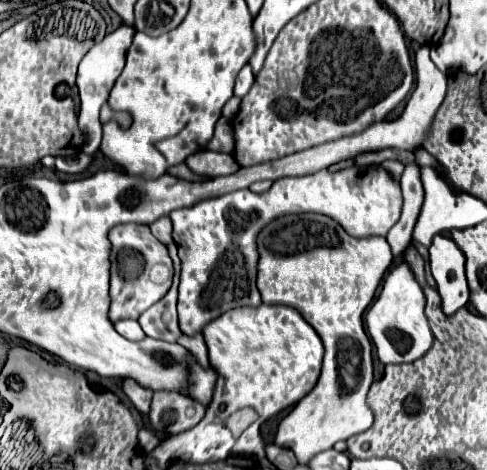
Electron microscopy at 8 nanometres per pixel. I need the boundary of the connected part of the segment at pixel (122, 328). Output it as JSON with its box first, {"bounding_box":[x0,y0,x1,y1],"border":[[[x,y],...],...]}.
{"bounding_box":[114,319,146,341],"border":[[[132,319],[116,321],[116,323],[114,323],[114,327],[116,327],[116,331],[118,331],[122,337],[126,337],[128,341],[142,341],[142,339],[146,337],[146,335],[144,335],[144,331],[140,329],[138,321],[132,321]]]}

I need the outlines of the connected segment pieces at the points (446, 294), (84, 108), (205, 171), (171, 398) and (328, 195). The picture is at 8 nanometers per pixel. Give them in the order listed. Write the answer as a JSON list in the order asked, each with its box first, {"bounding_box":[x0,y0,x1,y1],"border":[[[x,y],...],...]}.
[{"bounding_box":[428,235,470,315],"border":[[[444,235],[442,241],[436,239],[428,251],[432,265],[440,265],[442,261],[442,279],[436,279],[436,285],[442,297],[442,311],[446,315],[452,315],[460,307],[464,307],[470,299],[470,289],[464,273],[466,255],[450,237]]]},{"bounding_box":[76,25,134,155],"border":[[[120,25],[116,31],[108,33],[100,43],[96,43],[80,61],[78,67],[78,77],[76,77],[76,85],[80,91],[80,113],[78,113],[78,127],[84,133],[84,144],[81,152],[87,155],[94,155],[100,147],[102,140],[102,124],[98,121],[98,111],[104,105],[104,101],[108,99],[108,93],[116,81],[116,77],[122,73],[124,69],[124,59],[126,59],[126,51],[132,43],[134,37],[134,29],[128,25]]]},{"bounding_box":[186,149,238,177],"border":[[[206,149],[190,155],[186,159],[186,165],[194,173],[206,175],[206,177],[218,177],[218,175],[228,175],[228,173],[238,171],[238,163],[234,161],[232,155],[216,153],[216,151],[206,151]]]},{"bounding_box":[150,391,206,435],"border":[[[156,391],[150,407],[150,425],[160,435],[174,435],[192,429],[204,417],[206,407],[176,391]]]},{"bounding_box":[170,165,402,335],"border":[[[382,165],[346,167],[340,171],[322,169],[300,177],[282,177],[274,181],[270,191],[252,193],[250,189],[232,191],[220,197],[204,199],[192,207],[174,209],[170,213],[174,225],[174,243],[182,259],[182,275],[178,287],[180,331],[186,335],[200,333],[202,327],[234,307],[260,307],[260,291],[256,287],[258,265],[258,233],[284,215],[320,213],[336,219],[352,237],[386,237],[390,227],[402,213],[402,189],[398,179]]]}]

